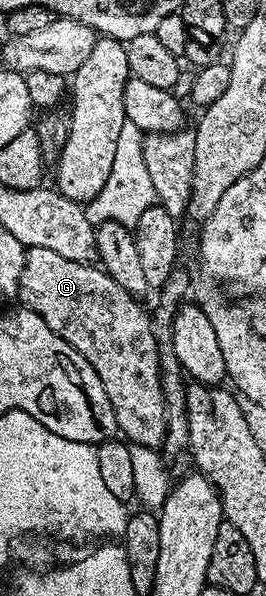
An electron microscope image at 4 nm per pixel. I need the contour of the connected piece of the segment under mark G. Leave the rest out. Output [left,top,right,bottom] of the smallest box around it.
[17,248,166,448]

